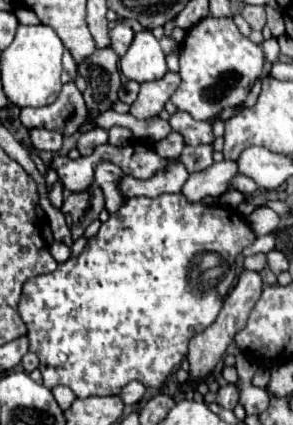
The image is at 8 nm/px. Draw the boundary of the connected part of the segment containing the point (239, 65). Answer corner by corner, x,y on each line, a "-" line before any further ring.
205,17
187,31
181,43
181,85
171,95
171,101
193,119
209,121
223,109
237,107
245,101
253,83
261,77
263,61
261,45
241,35
233,19

